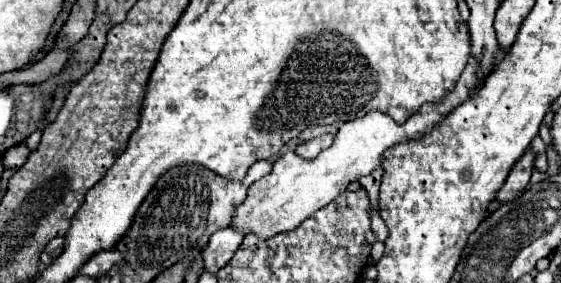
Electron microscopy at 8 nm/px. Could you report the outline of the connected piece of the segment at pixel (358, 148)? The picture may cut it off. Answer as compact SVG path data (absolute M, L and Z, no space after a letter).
M470 56L466 70L462 72L456 88L448 92L446 100L438 104L424 104L422 110L412 118L408 118L404 124L396 124L390 116L384 116L380 112L368 112L362 118L342 124L332 146L322 150L314 160L304 160L294 152L278 156L276 162L272 164L270 174L266 174L248 188L248 196L242 204L236 206L230 226L236 228L240 234L256 234L260 240L268 240L276 234L298 228L316 210L324 208L336 196L340 196L352 180L358 180L360 176L366 176L376 166L380 166L380 156L384 154L386 148L394 146L396 142L406 142L424 136L426 130L434 128L434 124L438 124L450 110L454 110L468 98L468 94L474 90L474 84L476 84L476 60L474 56Z

